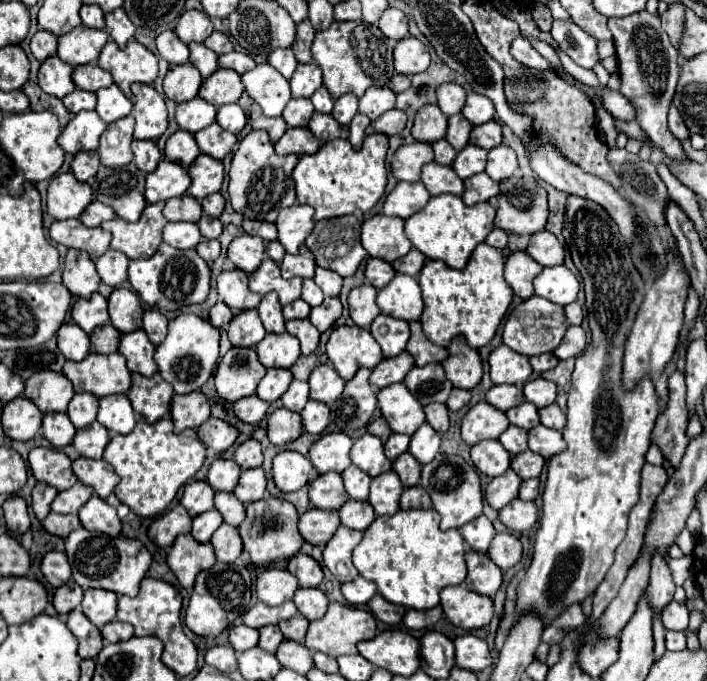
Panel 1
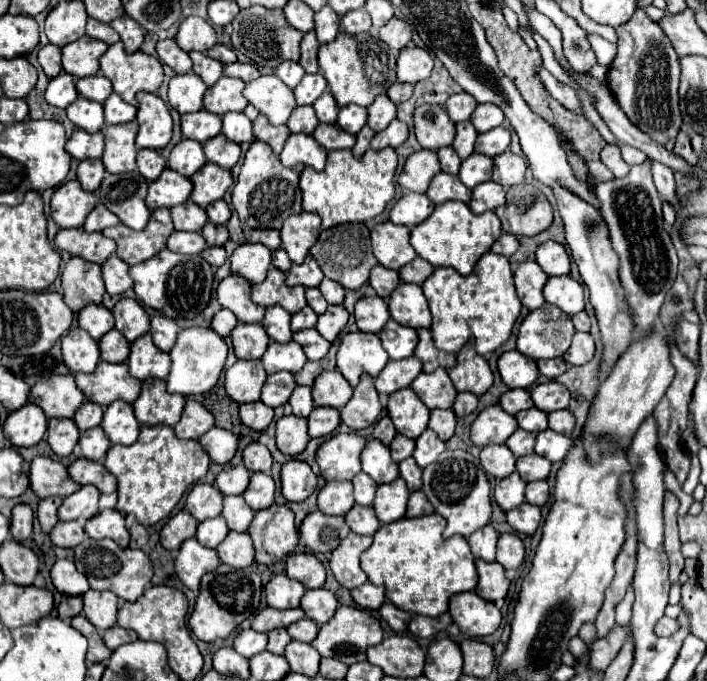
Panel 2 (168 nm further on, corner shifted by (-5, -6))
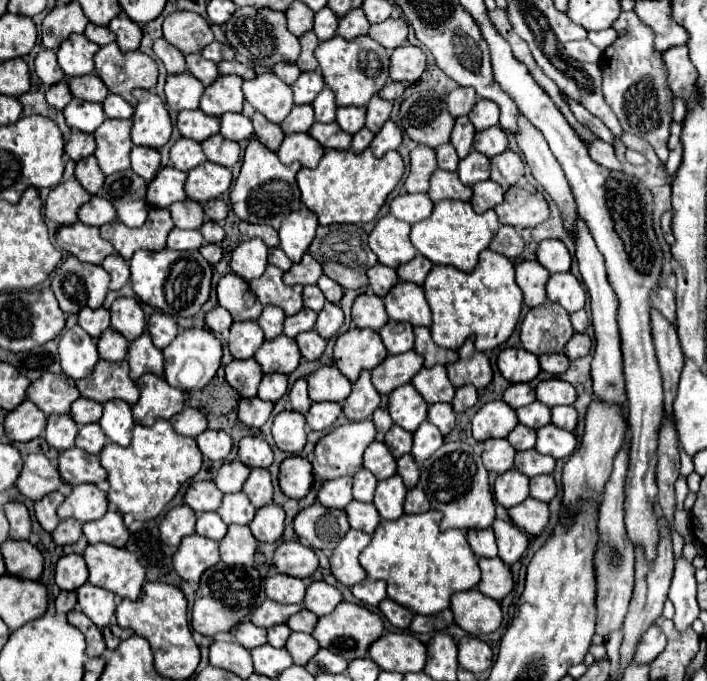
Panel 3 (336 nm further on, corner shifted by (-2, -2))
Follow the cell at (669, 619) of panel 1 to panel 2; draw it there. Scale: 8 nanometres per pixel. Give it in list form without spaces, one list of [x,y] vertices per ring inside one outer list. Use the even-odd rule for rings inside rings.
[[[663,616],[663,618],[657,622],[657,626],[655,626],[657,636],[671,636],[671,634],[675,634],[677,630],[679,630],[677,620],[675,620],[675,618],[669,618],[669,616]]]

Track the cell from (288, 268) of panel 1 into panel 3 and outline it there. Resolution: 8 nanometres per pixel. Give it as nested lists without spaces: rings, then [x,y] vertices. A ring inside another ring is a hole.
[[[304,254],[302,260],[284,274],[284,282],[290,286],[294,284],[308,286],[308,284],[316,284],[320,276],[322,276],[322,266],[310,254]]]

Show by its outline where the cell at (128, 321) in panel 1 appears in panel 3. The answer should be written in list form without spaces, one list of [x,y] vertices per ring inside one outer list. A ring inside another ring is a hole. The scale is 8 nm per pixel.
[[[136,298],[114,300],[110,314],[112,314],[112,328],[118,330],[128,342],[136,340],[144,332],[146,320]]]

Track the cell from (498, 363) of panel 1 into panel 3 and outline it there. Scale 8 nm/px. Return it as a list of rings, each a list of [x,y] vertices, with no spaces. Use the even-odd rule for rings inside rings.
[[[506,348],[498,354],[498,370],[508,382],[532,382],[538,372],[538,356],[524,348]]]

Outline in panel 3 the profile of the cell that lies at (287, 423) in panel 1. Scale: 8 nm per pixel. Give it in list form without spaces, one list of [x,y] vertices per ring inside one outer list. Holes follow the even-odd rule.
[[[294,410],[280,412],[272,424],[272,436],[280,450],[300,452],[306,446],[306,418]]]

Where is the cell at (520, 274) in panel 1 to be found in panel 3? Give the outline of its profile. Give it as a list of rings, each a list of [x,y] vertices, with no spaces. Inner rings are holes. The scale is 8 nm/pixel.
[[[524,260],[516,266],[516,284],[522,288],[524,304],[528,308],[534,308],[546,302],[544,284],[548,278],[550,278],[550,272],[536,260],[534,262]]]

